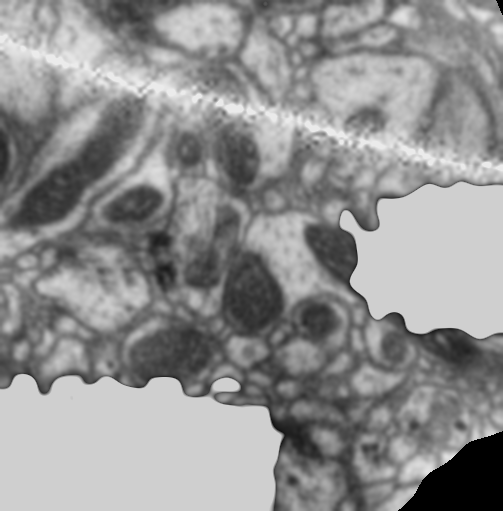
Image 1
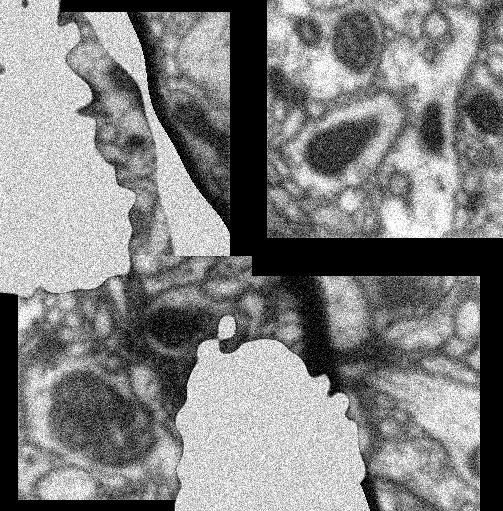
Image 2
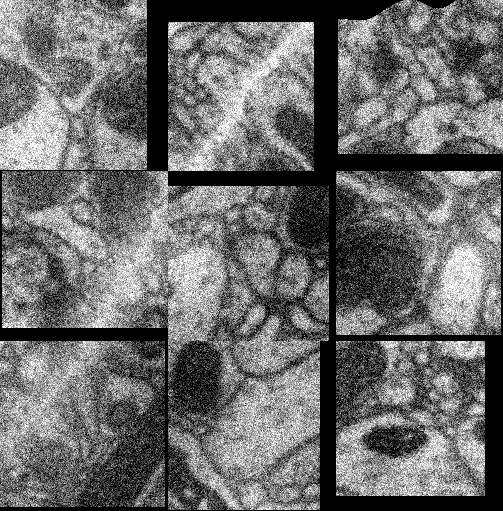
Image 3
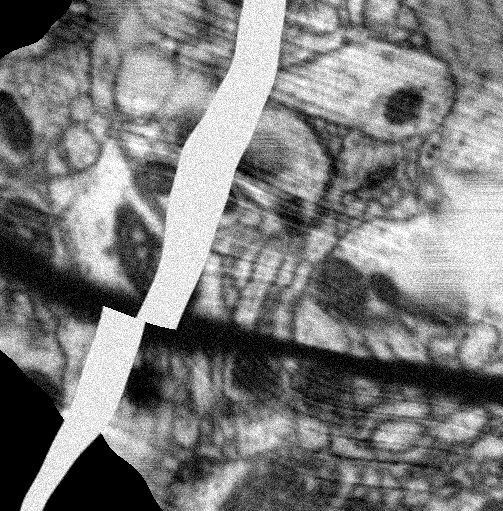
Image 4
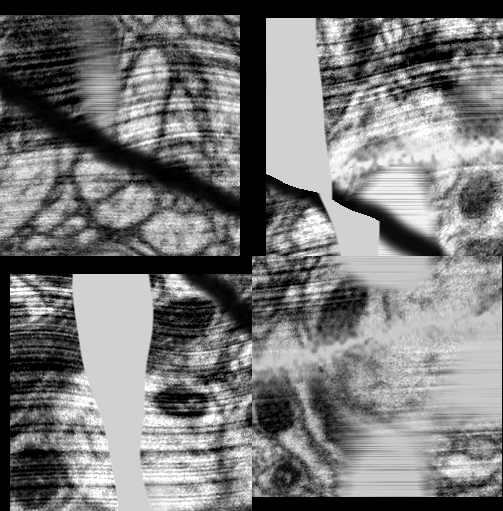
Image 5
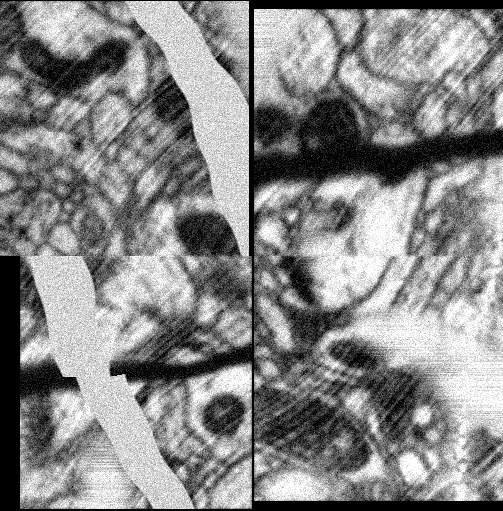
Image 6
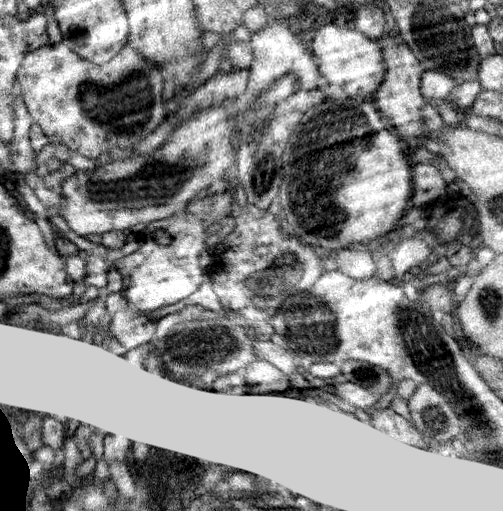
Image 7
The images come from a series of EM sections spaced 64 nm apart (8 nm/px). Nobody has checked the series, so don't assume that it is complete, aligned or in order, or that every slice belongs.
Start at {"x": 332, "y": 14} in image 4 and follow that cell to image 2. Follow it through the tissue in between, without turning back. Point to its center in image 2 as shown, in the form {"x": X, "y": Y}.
{"x": 422, "y": 335}

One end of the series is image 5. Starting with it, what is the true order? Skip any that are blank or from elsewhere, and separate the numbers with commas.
5, 3, 1, 7, 2, 6, 4

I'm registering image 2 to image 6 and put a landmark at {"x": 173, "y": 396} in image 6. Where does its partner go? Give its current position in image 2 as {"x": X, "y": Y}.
{"x": 419, "y": 448}

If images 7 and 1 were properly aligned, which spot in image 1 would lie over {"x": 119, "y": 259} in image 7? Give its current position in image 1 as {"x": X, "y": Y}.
{"x": 40, "y": 279}

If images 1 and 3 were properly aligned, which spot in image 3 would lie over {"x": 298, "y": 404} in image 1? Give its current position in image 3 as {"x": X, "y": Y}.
{"x": 75, "y": 314}

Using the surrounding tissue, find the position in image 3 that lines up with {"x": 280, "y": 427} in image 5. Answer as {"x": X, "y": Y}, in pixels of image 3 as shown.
{"x": 125, "y": 0}

